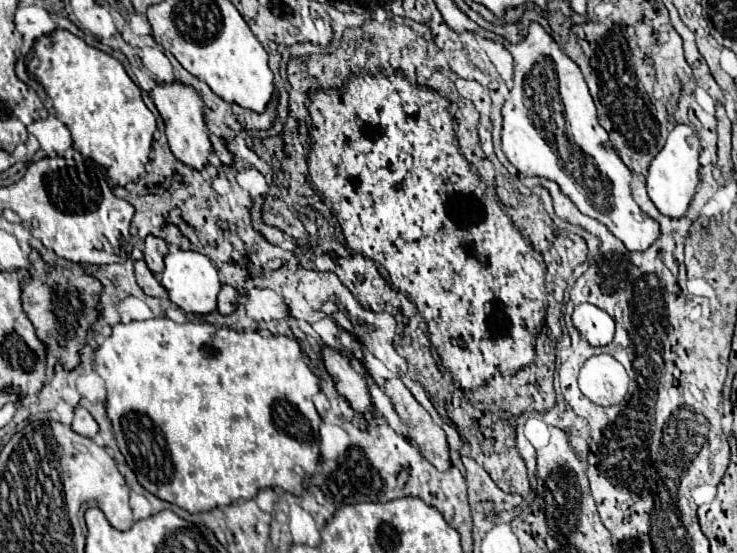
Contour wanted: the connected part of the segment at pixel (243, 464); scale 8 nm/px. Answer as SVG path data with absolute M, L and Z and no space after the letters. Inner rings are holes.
M153 318L145 322L129 322L129 324L115 324L111 338L103 342L103 346L95 352L95 370L105 380L107 386L107 414L113 424L113 434L117 440L117 446L121 454L125 456L129 468L135 472L139 484L151 492L153 496L171 502L189 514L201 514L209 512L213 508L229 506L237 500L253 500L259 490L265 488L281 488L283 492L301 496L305 490L303 480L313 476L321 452L319 452L319 424L321 418L313 406L313 396L319 392L319 378L309 370L309 366L303 360L303 352L295 338L287 336L261 336L253 330L233 332L231 328L215 328L213 324L197 324L197 322L185 322L175 324L169 318Z

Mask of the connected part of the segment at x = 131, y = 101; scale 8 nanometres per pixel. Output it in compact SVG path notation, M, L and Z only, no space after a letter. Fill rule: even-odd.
M55 30L35 42L29 72L45 88L57 118L71 130L75 150L105 166L117 186L125 186L145 172L155 116L145 106L141 90L113 56L85 44L67 30Z

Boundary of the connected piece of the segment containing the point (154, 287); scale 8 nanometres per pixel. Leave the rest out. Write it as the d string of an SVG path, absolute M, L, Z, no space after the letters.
M143 260L135 262L135 278L137 284L143 288L143 292L147 296L157 296L157 298L167 298L165 288L159 284L159 280L153 276L153 272L147 268L147 264Z

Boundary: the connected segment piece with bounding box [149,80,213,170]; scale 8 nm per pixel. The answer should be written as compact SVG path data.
M171 82L171 84L157 84L151 92L149 92L153 104L157 106L163 122L165 122L165 132L167 132L167 140L171 146L171 152L183 162L189 164L197 170L201 170L207 164L207 154L213 150L211 142L209 142L209 134L205 128L205 120L203 120L203 100L199 98L199 94L195 94L195 88L183 82Z

